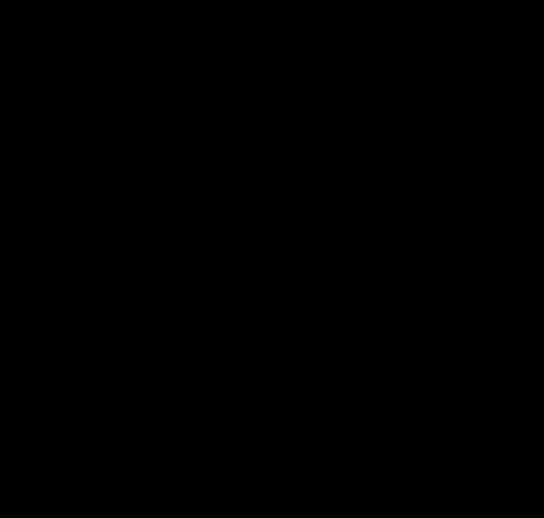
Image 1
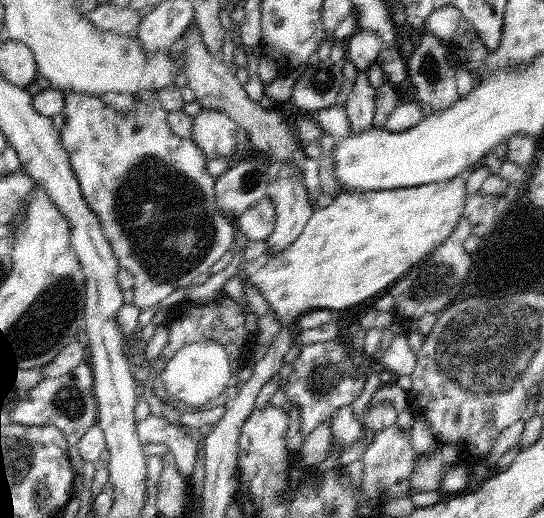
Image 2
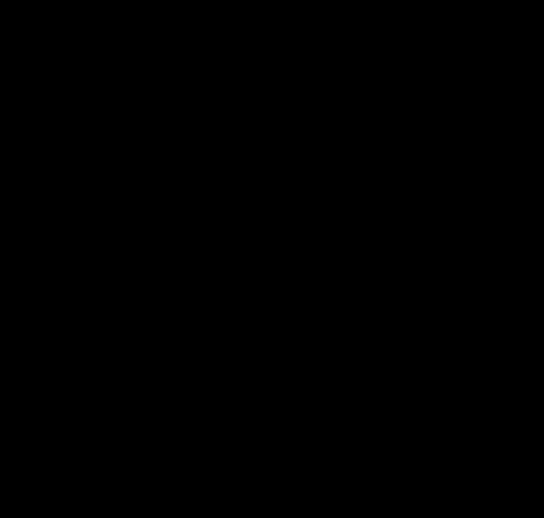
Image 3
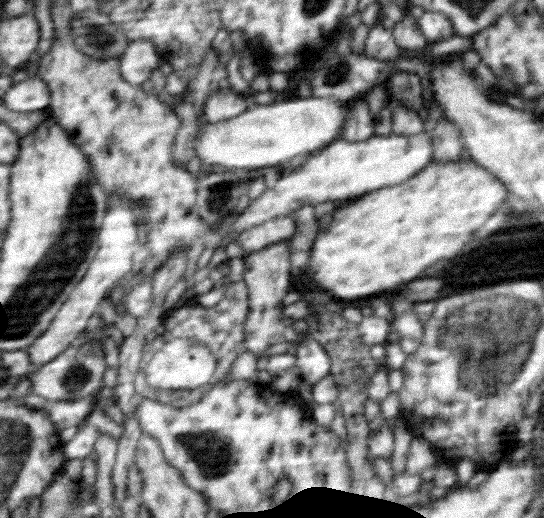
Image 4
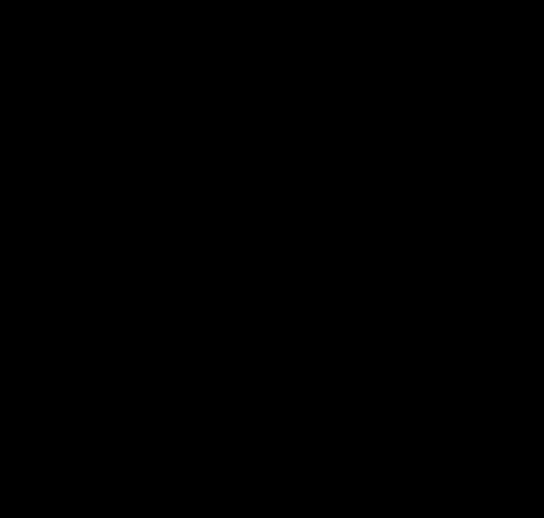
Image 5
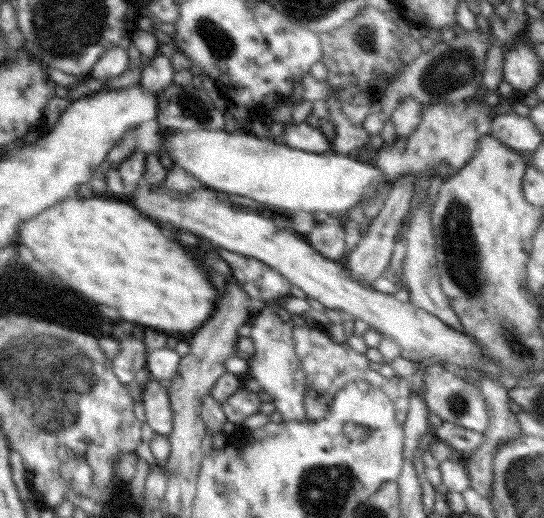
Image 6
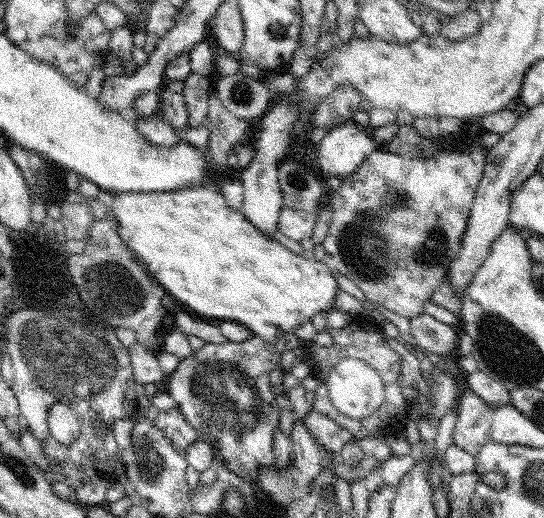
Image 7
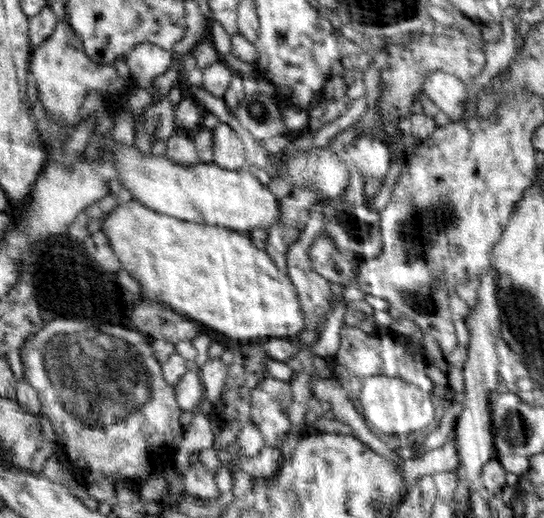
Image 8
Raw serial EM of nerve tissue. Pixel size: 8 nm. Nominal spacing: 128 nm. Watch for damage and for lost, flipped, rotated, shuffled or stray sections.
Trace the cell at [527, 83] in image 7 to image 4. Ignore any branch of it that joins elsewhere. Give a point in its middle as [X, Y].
[17, 38]

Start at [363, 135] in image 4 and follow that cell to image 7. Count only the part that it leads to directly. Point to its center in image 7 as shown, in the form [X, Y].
[197, 88]

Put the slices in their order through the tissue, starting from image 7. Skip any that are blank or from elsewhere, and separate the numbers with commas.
7, 2, 8, 4, 6

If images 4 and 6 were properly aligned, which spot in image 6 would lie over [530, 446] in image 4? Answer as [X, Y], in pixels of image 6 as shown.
[9, 484]

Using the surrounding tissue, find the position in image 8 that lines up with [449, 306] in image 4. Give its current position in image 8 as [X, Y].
[134, 340]

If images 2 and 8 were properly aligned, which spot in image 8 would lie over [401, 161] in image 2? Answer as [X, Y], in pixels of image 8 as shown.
[185, 194]

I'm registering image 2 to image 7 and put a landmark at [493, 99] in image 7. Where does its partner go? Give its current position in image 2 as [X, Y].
[65, 81]

